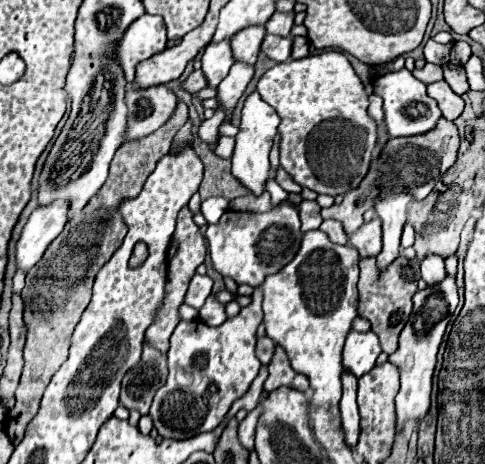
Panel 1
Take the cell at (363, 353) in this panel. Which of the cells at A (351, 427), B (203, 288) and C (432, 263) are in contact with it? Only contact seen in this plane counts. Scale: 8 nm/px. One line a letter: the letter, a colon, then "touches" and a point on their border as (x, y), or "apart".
A: touches (352, 373)
B: apart
C: apart

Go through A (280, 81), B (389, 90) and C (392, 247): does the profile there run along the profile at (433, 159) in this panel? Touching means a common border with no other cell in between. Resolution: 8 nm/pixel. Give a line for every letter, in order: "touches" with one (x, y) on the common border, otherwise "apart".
A: touches (364, 175)
B: touches (417, 134)
C: touches (392, 194)

